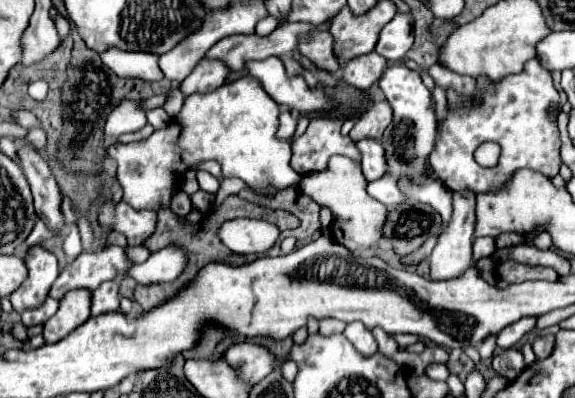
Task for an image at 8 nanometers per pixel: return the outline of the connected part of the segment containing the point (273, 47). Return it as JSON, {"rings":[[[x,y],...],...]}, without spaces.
{"rings":[[[288,22],[278,26],[270,36],[236,34],[216,42],[204,58],[222,60],[230,70],[242,70],[250,60],[264,60],[270,56],[284,56],[296,50],[300,34],[308,34],[316,26],[306,22]]]}

